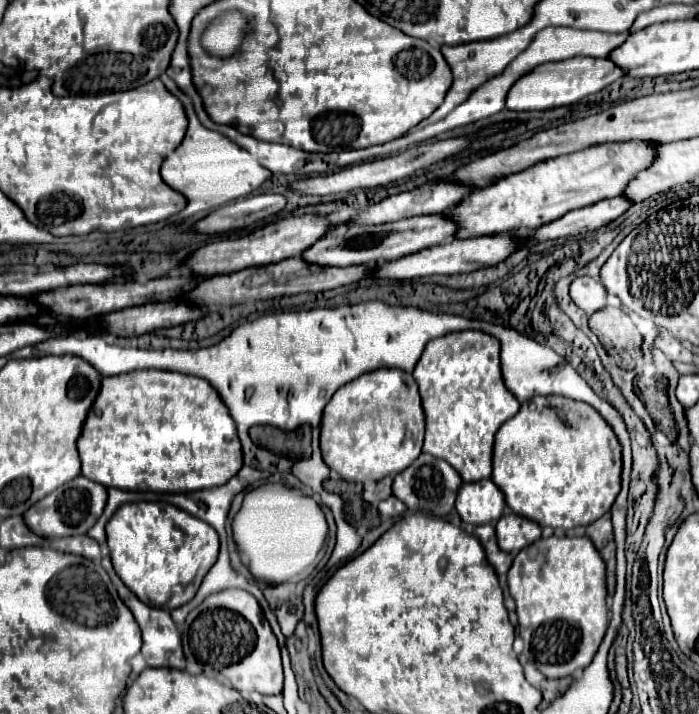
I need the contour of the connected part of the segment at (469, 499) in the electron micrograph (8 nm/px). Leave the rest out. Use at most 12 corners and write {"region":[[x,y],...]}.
{"region":[[493,480],[463,484],[455,502],[463,522],[499,520],[505,496]]}

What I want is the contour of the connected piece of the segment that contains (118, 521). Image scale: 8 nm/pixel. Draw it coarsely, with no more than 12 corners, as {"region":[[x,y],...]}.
{"region":[[167,502],[107,522],[113,568],[147,606],[193,600],[215,528]]}

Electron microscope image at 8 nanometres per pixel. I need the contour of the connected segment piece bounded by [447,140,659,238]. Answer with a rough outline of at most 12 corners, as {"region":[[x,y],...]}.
{"region":[[659,144],[543,160],[451,214],[457,238],[533,230],[621,196]]}

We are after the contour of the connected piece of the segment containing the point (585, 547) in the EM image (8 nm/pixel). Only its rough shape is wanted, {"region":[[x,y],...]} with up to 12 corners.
{"region":[[589,536],[539,538],[509,570],[523,656],[547,678],[607,632]]}

